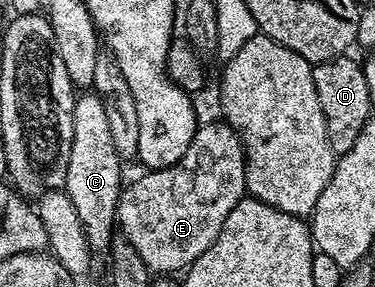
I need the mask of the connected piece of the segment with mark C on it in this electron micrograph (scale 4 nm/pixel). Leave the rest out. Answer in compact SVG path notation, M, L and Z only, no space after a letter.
M93 93L79 94L74 100L74 132L64 190L72 205L76 205L91 252L105 252L116 234L118 199L124 186L122 167L123 160L118 158L116 145L112 145L112 133L108 133L108 117L100 97Z

